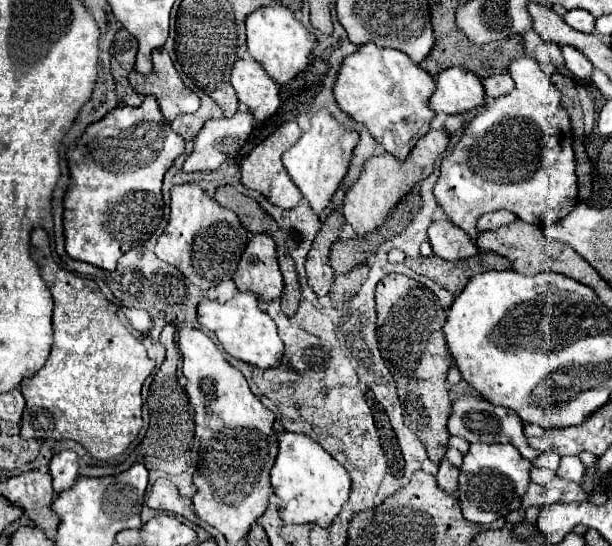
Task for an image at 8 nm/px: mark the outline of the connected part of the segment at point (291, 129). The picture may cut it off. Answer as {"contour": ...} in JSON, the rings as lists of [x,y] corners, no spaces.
{"contour":[[[287,122],[283,126],[279,126],[269,138],[265,138],[259,146],[253,148],[253,152],[241,162],[241,184],[245,188],[257,190],[261,192],[271,204],[279,206],[279,208],[295,208],[299,204],[299,188],[289,180],[289,174],[285,172],[283,164],[281,164],[281,154],[291,148],[299,138],[301,138],[303,130],[297,126],[297,122]]]}

